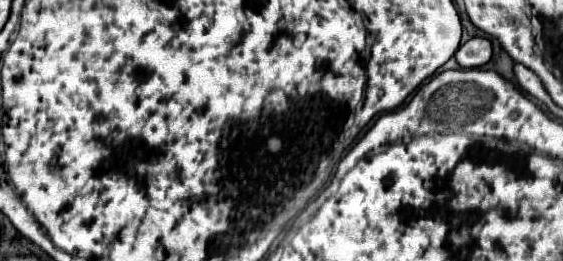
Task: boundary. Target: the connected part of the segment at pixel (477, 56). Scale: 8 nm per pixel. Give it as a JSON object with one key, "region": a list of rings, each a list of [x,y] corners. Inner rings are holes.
{"region":[[[471,38],[459,46],[455,58],[463,68],[479,68],[491,60],[491,54],[493,50],[487,38]]]}

